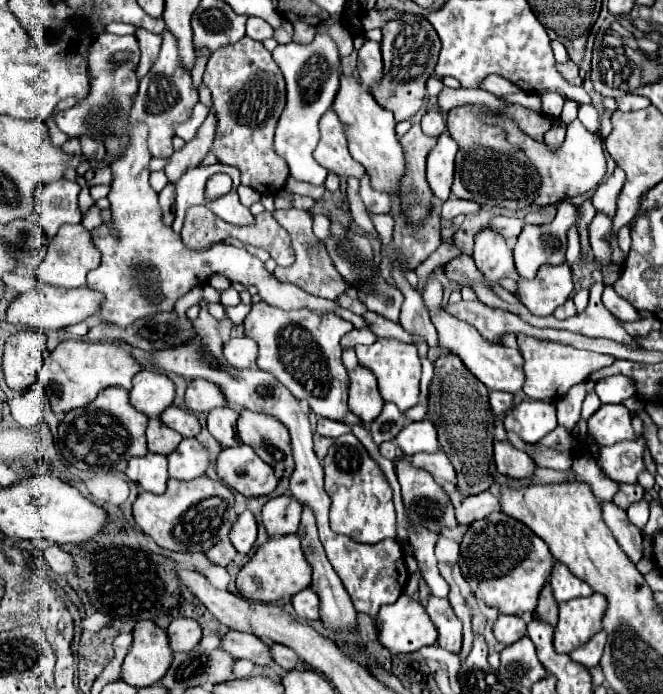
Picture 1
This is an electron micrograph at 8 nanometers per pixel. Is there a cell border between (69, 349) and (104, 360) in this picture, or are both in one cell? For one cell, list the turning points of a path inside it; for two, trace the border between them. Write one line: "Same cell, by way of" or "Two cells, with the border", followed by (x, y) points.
Same cell, by way of (87, 358)

